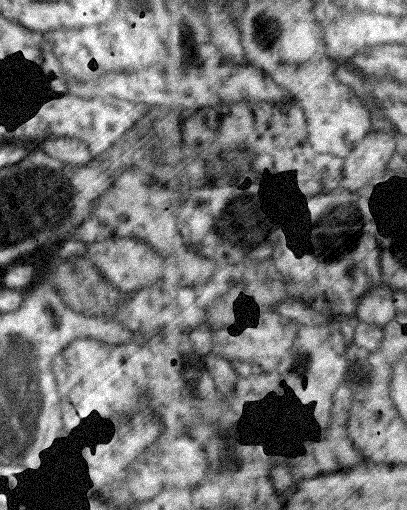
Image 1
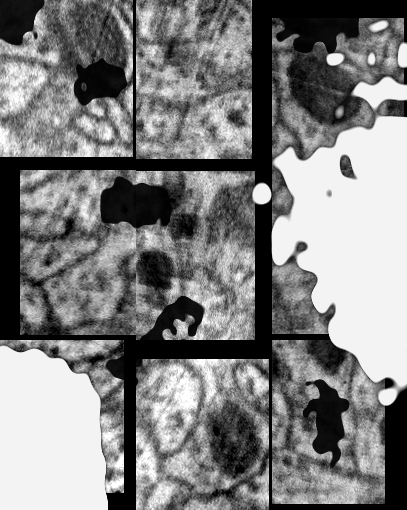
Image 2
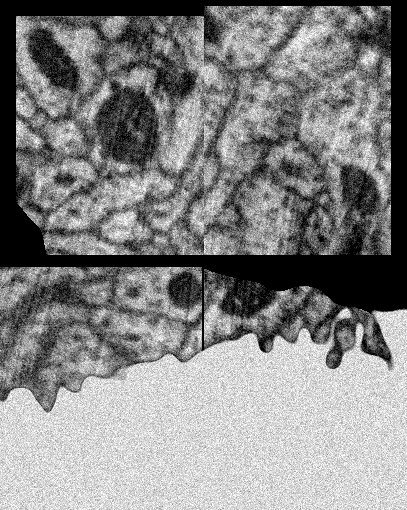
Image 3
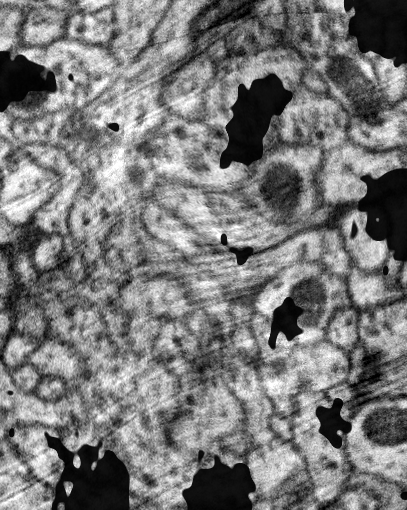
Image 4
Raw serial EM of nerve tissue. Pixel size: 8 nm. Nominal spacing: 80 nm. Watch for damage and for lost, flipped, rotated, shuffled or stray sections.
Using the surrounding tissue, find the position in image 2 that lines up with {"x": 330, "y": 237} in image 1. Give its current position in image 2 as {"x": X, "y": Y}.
{"x": 330, "y": 97}

